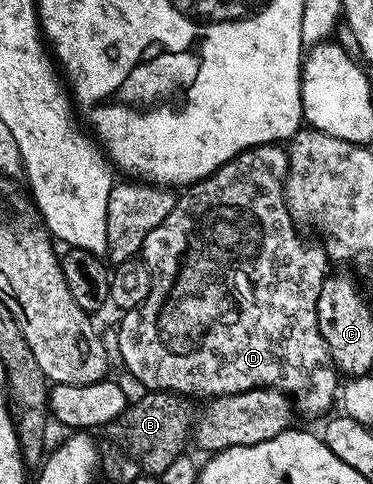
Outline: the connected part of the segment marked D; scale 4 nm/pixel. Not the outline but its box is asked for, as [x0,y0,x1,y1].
[117,143,339,419]

